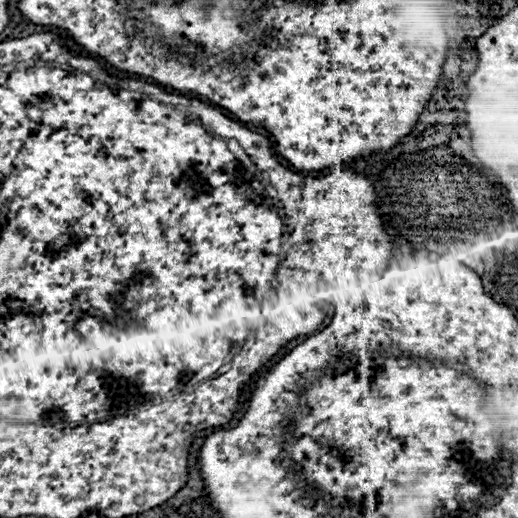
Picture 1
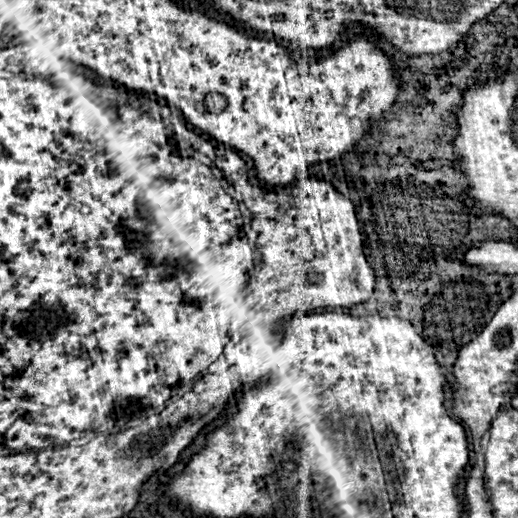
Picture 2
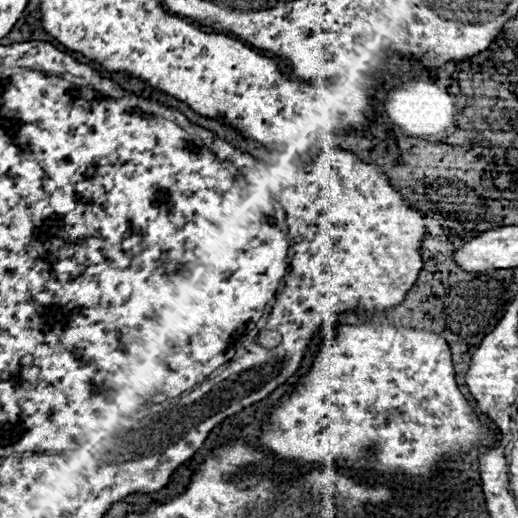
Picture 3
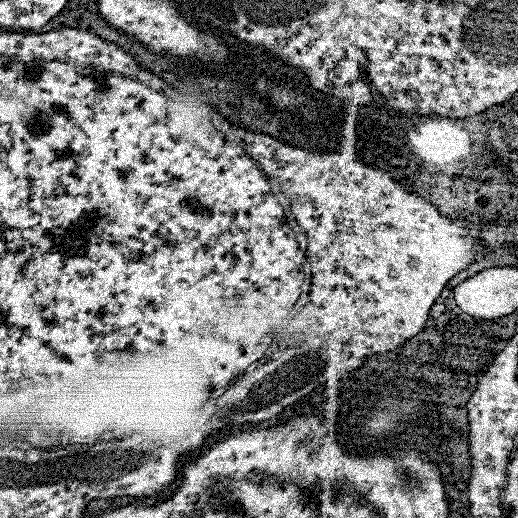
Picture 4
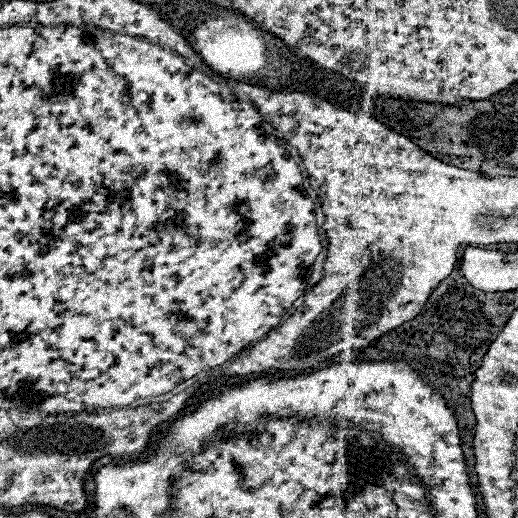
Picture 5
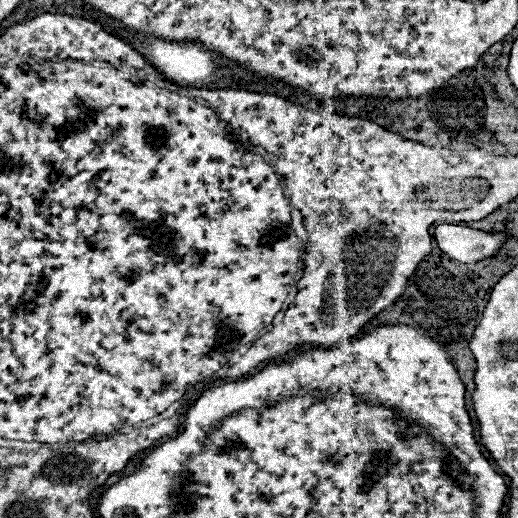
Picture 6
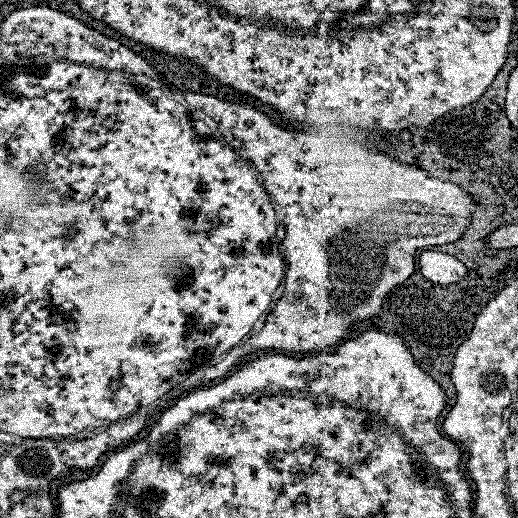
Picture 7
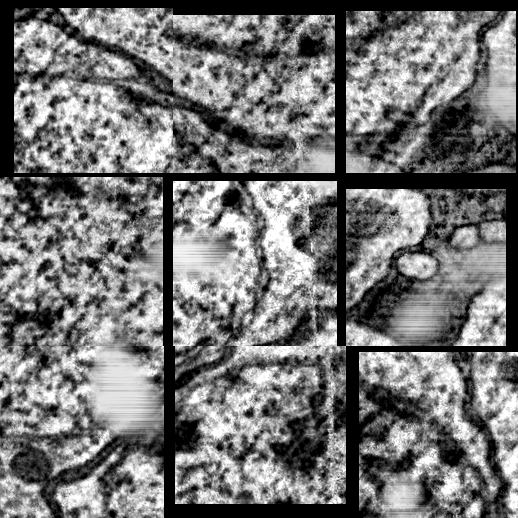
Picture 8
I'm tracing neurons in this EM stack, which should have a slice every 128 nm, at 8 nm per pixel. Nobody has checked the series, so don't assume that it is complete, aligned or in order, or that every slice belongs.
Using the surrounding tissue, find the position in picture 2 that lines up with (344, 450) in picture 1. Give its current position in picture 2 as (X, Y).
(281, 491)

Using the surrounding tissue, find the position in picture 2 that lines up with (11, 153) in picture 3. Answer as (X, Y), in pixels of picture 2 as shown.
(2, 153)

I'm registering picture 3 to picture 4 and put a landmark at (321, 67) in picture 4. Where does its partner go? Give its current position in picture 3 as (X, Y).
(285, 56)

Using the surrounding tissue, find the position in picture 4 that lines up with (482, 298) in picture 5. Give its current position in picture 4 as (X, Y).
(467, 328)

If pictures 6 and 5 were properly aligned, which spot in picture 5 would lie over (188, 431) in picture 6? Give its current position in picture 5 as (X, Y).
(181, 415)

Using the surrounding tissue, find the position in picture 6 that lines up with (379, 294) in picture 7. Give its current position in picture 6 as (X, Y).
(395, 271)

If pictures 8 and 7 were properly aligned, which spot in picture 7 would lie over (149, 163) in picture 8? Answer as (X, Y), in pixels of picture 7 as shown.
(146, 154)

